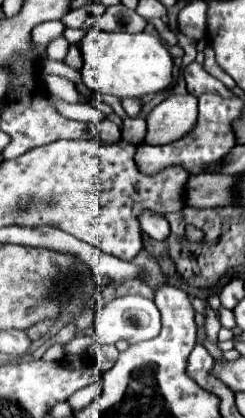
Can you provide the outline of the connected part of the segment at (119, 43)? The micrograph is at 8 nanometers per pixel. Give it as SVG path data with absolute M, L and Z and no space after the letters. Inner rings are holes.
M92 27L80 43L83 66L80 70L82 83L91 91L126 97L144 97L162 93L172 85L174 61L160 37L150 33L106 33Z

